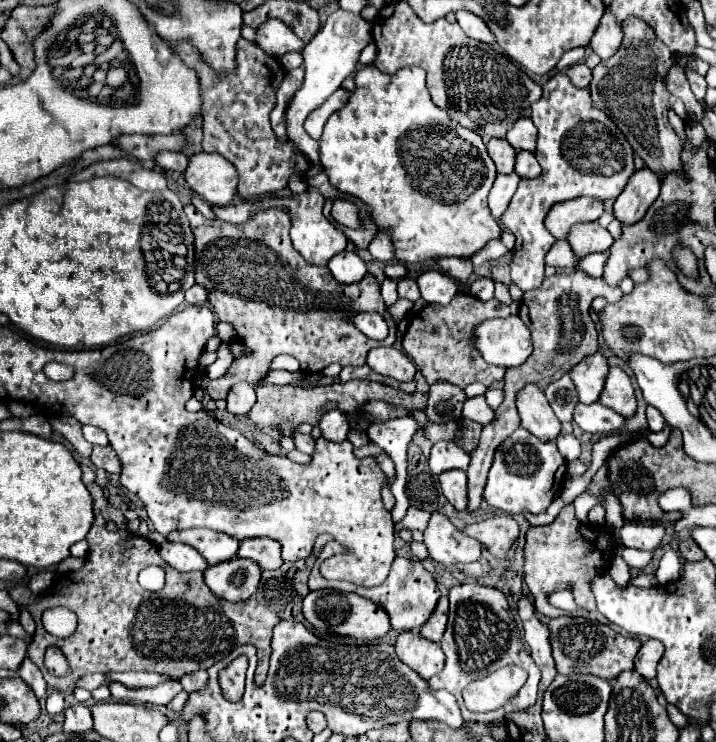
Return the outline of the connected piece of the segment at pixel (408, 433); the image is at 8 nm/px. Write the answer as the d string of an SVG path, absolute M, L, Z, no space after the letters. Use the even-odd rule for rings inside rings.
M410 416L404 418L394 418L388 422L380 422L380 424L370 424L368 428L368 438L378 444L388 456L390 460L396 464L396 480L392 484L392 494L396 498L396 506L392 510L392 520L398 522L404 518L406 510L408 510L408 498L404 494L404 484L406 484L406 448L414 436L414 432L418 430L418 422Z

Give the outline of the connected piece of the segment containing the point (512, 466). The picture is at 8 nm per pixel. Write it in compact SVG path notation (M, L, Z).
M518 428L498 450L494 456L494 464L488 474L488 484L484 488L484 500L488 506L502 510L506 514L522 514L544 512L550 502L562 490L566 480L566 460L556 448L556 440L540 442L528 430Z

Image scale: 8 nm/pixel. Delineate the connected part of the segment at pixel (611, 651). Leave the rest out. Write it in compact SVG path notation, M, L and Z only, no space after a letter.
M538 614L538 618L542 618L546 624L550 624L550 632L552 632L552 652L554 652L554 660L556 660L556 670L560 674L594 674L600 676L604 680L614 680L620 672L624 670L632 670L634 668L634 658L640 650L640 640L638 638L630 638L630 636L622 636L618 632L614 632L610 626L598 624L598 622L588 622L584 618L546 618L542 614Z

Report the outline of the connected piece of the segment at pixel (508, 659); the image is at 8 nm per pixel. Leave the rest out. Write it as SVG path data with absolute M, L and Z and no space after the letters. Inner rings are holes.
M466 582L466 584L456 584L454 588L450 588L450 616L448 616L448 628L444 632L444 638L440 642L444 654L446 654L446 666L440 674L432 676L432 680L428 682L430 688L434 690L448 690L456 696L458 706L462 710L462 718L464 720L476 720L476 722L492 722L492 720L504 720L504 716L512 710L522 710L528 708L536 702L536 692L538 692L538 682L540 682L540 670L536 668L534 660L530 658L530 654L524 648L524 640L522 634L518 630L518 624L510 612L510 604L506 600L506 596L486 584L480 582ZM492 664L516 664L520 668L524 668L528 672L528 680L526 684L520 688L518 695L504 704L500 710L496 710L496 718L490 718L486 714L474 714L468 708L464 708L464 700L462 700L462 690L466 684L470 684L472 680L478 680L484 676L486 668Z

